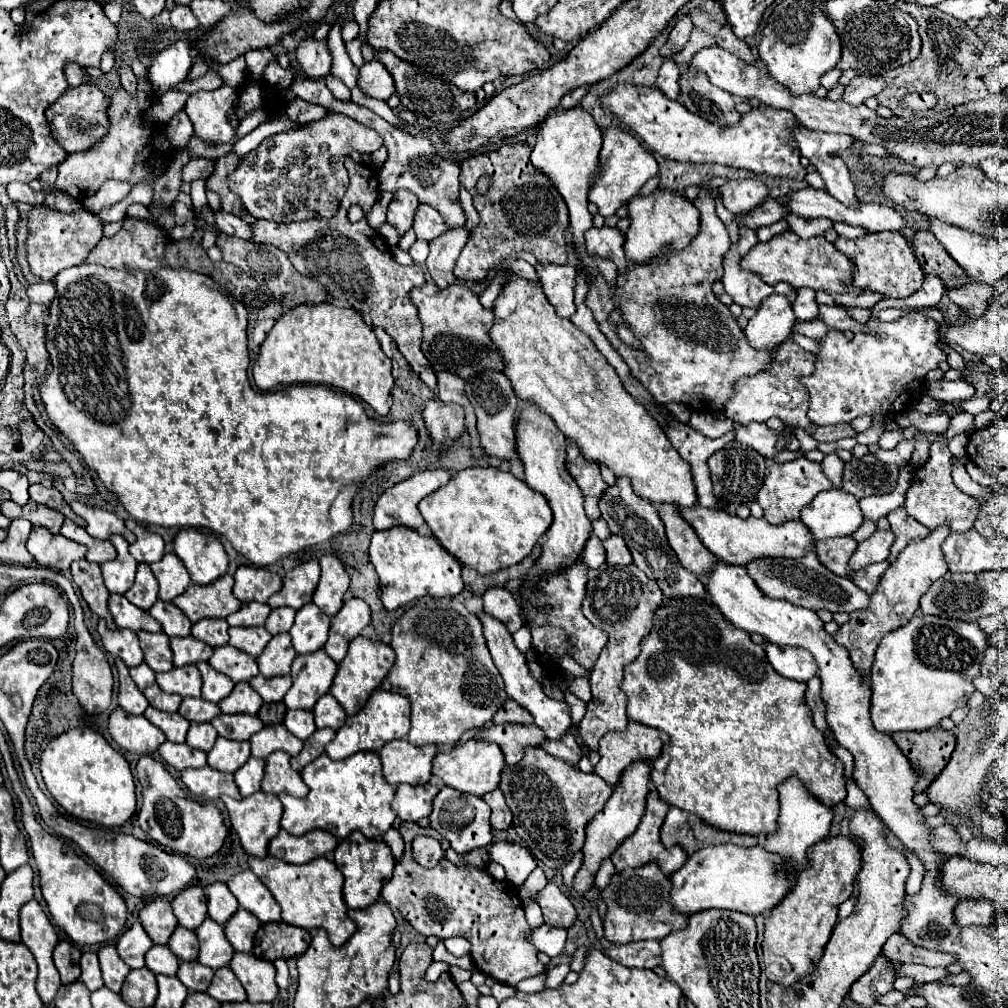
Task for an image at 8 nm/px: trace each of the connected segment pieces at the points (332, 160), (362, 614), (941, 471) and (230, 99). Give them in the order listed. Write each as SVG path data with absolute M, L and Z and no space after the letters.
M330 113L302 129L266 137L254 151L242 157L238 169L228 177L228 187L242 199L246 211L256 219L290 223L332 217L350 181L344 169L344 157L352 151L372 153L382 145L384 141L374 129L340 113Z
M356 597L344 601L342 609L332 617L330 639L326 641L326 653L340 663L346 657L348 643L360 635L360 631L370 623L370 607Z
M938 435L938 441L930 445L930 459L926 465L918 467L912 477L912 485L906 493L906 511L924 527L934 531L936 527L948 527L950 531L964 533L972 529L974 519L978 517L978 503L974 497L966 495L952 483L952 453L948 445L944 443L942 435Z
M226 85L214 91L198 91L190 95L184 111L194 123L194 135L206 143L220 145L234 139L240 123L232 113L236 99L236 89Z

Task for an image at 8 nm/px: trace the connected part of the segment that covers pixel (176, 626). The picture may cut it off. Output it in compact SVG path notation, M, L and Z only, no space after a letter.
M156 601L148 613L162 625L168 637L190 637L192 623L180 609L176 609L176 605L166 601Z

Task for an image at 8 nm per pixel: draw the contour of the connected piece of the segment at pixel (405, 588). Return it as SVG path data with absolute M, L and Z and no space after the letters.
M392 527L386 531L374 531L370 543L370 563L380 577L382 603L388 611L394 611L420 597L454 597L464 589L462 565L448 555L434 537L424 537L408 527Z

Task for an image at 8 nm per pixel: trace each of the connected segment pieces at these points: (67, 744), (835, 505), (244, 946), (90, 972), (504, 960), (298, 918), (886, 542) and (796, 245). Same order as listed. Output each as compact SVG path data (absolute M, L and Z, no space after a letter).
M88 727L70 729L48 743L40 761L40 771L50 795L72 817L104 827L120 827L132 817L136 795L130 765L100 733Z
M838 487L820 491L812 499L812 503L802 509L800 517L800 521L804 521L816 541L852 535L860 527L862 519L864 517L860 513L856 497Z
M238 909L232 919L226 923L226 939L236 951L252 951L254 935L260 927L260 921L246 909Z
M92 951L84 953L82 959L80 959L80 967L82 967L80 979L82 979L82 983L84 983L90 991L96 991L96 989L104 987L102 977L100 977L100 965L98 965L96 953L92 953Z
M412 821L400 823L400 835L404 839L404 855L396 861L392 879L382 889L382 899L402 913L402 917L424 937L464 937L474 947L470 951L476 967L494 977L500 983L516 987L518 981L544 973L544 965L538 961L538 949L526 941L530 927L524 917L516 887L508 887L504 881L490 877L486 867L454 865L446 857L440 861L440 869L410 869L408 867L408 845L416 835L430 835L448 849L448 841L440 837L432 827L420 827Z
M248 857L248 865L252 873L272 891L274 899L282 907L282 921L288 925L318 929L324 927L330 935L332 945L342 945L356 931L356 923L348 919L346 903L342 905L342 883L344 877L336 869L334 861L326 857L318 857L316 861L308 861L308 865L288 865L286 861L274 857Z
M876 529L872 537L864 539L864 541L858 545L858 549L856 549L856 553L852 555L852 559L850 559L850 573L848 573L848 577L850 577L854 571L864 569L864 567L870 565L870 563L886 561L888 555L890 555L890 545L894 543L894 537L896 537L896 535L894 535L892 529L886 529L886 531Z
M784 231L778 237L772 237L766 243L758 243L752 253L748 253L740 265L744 269L752 269L758 273L768 285L776 285L780 281L792 285L794 289L810 287L814 291L826 291L830 293L838 305L848 307L864 307L872 309L878 301L886 299L880 297L880 293L868 293L868 289L856 289L852 285L852 261L844 257L830 241L826 241L824 235L812 237L812 239L800 239L792 231Z

